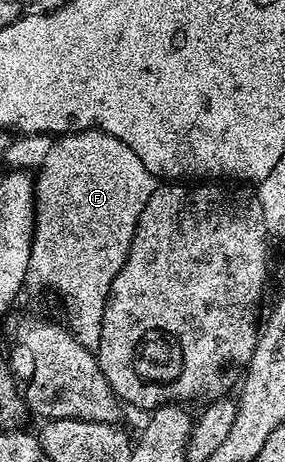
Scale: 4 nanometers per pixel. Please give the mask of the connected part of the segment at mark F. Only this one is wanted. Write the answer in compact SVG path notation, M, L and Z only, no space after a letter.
M94 128L52 140L51 150L38 168L34 183L35 230L27 268L30 284L44 285L63 297L71 312L71 333L85 348L98 350L100 323L111 284L129 255L137 219L141 219L141 211L157 187L157 178L137 155L133 155L133 151L129 151L129 147L125 147L125 143L121 143L121 139Z

